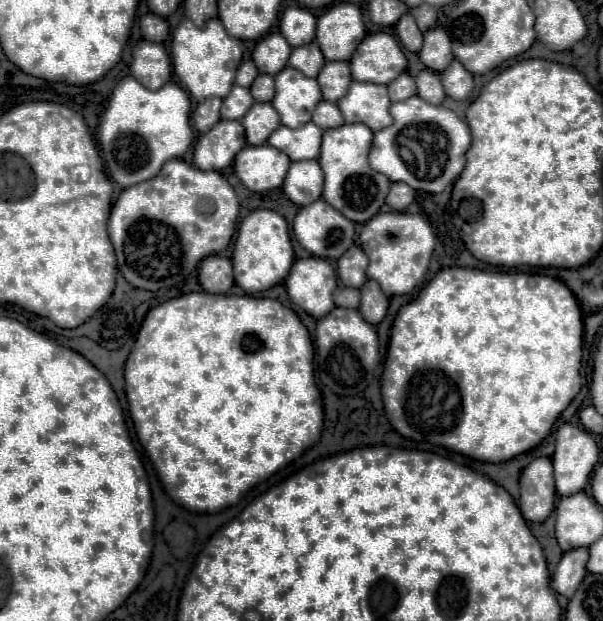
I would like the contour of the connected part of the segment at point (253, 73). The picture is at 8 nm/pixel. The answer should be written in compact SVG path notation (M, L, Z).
M245 61L239 69L237 69L237 77L235 77L235 83L237 85L243 85L243 87L249 87L251 81L259 75L259 71L255 69L255 63L253 61Z

